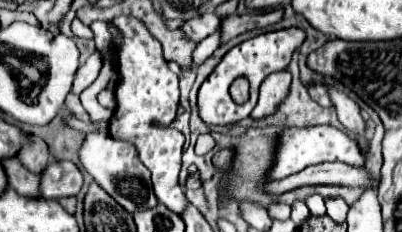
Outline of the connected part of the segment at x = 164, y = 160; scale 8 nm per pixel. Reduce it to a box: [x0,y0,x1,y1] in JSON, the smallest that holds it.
[108,17,190,215]

